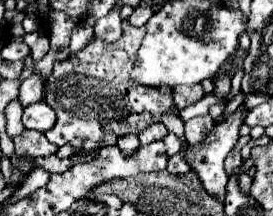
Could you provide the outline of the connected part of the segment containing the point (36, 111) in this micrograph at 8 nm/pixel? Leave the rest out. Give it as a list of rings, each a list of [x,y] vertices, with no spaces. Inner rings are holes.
[[[34,102],[24,108],[24,116],[22,116],[24,128],[46,132],[54,126],[54,122],[56,122],[56,114],[52,108],[46,106],[46,102]]]

